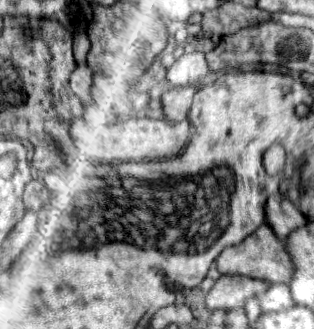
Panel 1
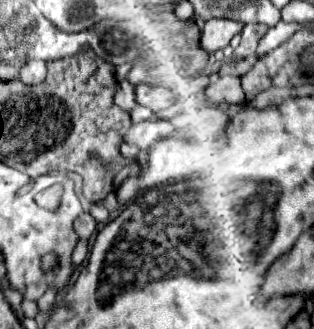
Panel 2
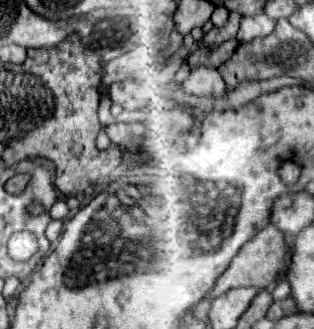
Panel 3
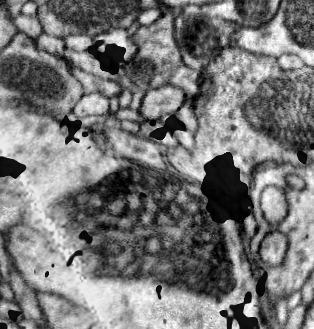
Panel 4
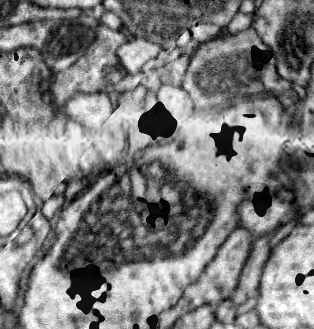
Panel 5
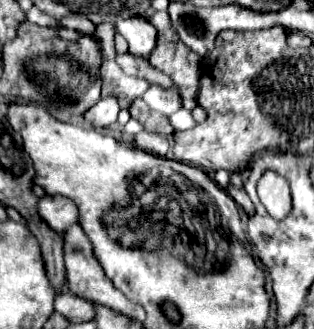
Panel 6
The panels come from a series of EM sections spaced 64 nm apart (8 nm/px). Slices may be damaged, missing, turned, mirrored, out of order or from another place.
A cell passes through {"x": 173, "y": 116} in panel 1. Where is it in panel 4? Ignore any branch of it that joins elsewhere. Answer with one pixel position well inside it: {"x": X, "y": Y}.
{"x": 141, "y": 151}

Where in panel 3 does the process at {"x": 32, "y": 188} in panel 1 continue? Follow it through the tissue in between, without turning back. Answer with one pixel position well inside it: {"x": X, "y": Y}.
{"x": 59, "y": 211}

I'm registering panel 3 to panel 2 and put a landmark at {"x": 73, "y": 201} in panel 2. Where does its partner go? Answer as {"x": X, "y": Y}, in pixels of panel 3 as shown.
{"x": 43, "y": 191}

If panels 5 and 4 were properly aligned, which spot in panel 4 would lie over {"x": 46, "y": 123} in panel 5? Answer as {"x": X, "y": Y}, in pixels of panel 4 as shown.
{"x": 199, "y": 118}

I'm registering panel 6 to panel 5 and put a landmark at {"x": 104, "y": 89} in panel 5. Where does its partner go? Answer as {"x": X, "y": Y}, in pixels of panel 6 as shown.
{"x": 157, "y": 75}

